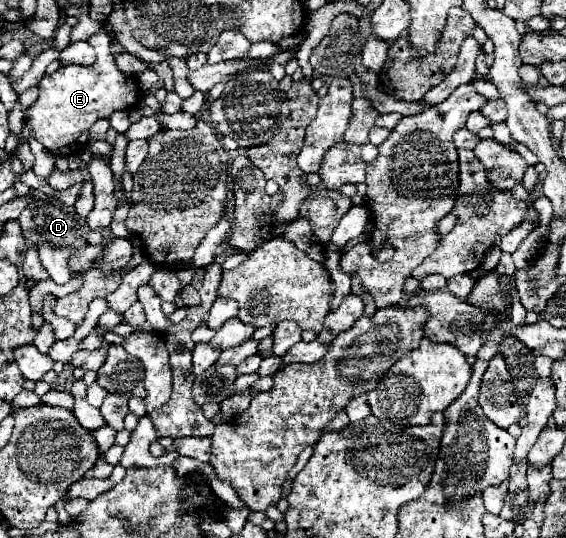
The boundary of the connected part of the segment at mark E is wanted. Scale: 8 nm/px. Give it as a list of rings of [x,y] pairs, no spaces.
[[[108,25],[92,35],[88,43],[97,48],[97,61],[89,67],[63,65],[39,81],[39,99],[29,109],[31,119],[21,133],[23,139],[33,131],[35,139],[53,155],[77,155],[89,143],[89,129],[99,119],[109,119],[111,113],[131,109],[139,101],[139,87],[135,79],[121,73],[109,50],[111,36]]]

